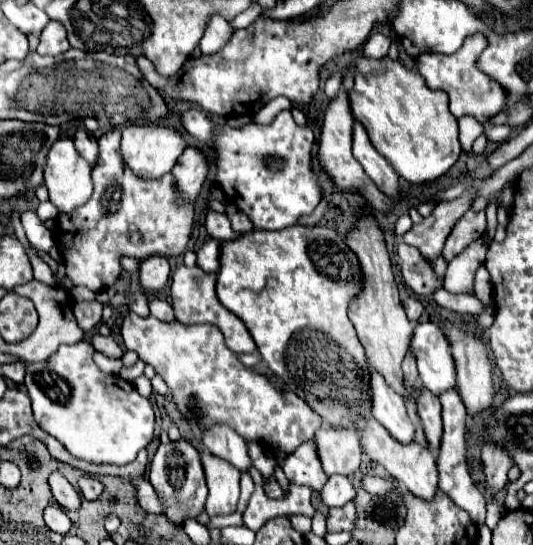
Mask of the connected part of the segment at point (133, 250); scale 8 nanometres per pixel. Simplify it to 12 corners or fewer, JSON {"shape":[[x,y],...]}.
{"shape":[[99,137],[95,191],[59,215],[73,285],[99,293],[121,257],[185,253],[193,207]]}

